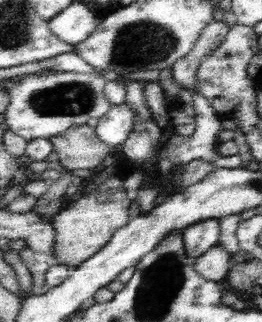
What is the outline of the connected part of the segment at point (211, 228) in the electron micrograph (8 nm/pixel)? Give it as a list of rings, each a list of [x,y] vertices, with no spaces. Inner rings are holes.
[[[212,218],[211,220],[199,221],[190,228],[182,231],[184,234],[184,248],[188,257],[194,258],[194,261],[200,255],[204,255],[208,249],[219,243],[221,227],[220,220]]]

